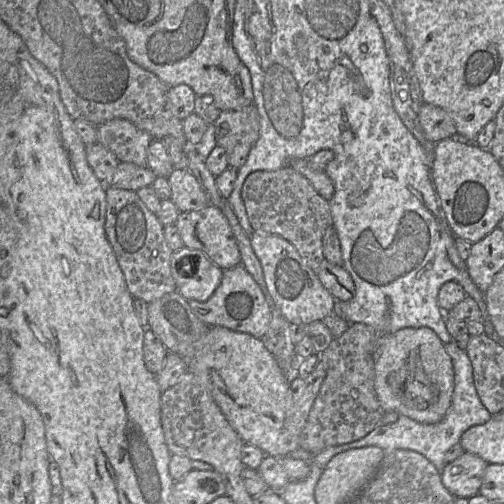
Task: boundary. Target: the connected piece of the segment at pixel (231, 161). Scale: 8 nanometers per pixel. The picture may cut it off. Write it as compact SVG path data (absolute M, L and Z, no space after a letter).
M254 104L237 110L221 111L213 123L218 146L227 154L229 167L244 165L260 135L260 116Z

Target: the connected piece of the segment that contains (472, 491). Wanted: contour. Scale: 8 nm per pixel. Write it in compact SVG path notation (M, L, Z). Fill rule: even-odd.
M465 452L459 458L446 464L440 472L441 481L455 498L469 499L479 494L487 466L488 463L482 458Z

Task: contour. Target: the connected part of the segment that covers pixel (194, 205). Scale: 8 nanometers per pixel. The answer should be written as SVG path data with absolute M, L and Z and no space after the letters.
M175 168L167 177L171 188L170 200L179 212L198 210L209 205L209 199L195 176L186 168Z

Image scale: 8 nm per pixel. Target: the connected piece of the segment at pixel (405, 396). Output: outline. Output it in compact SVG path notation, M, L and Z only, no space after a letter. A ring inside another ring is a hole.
M428 327L402 328L393 333L379 333L374 349L374 389L385 411L396 412L419 423L436 424L446 415L454 390L454 369L444 343Z

